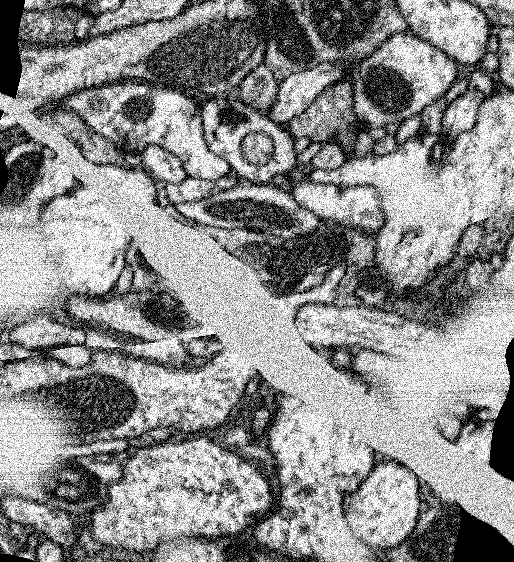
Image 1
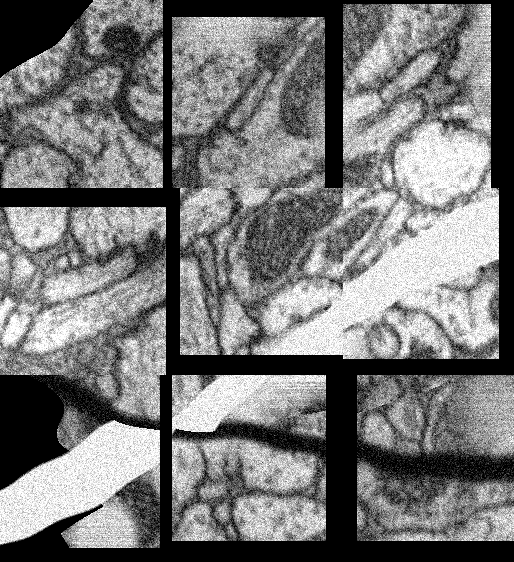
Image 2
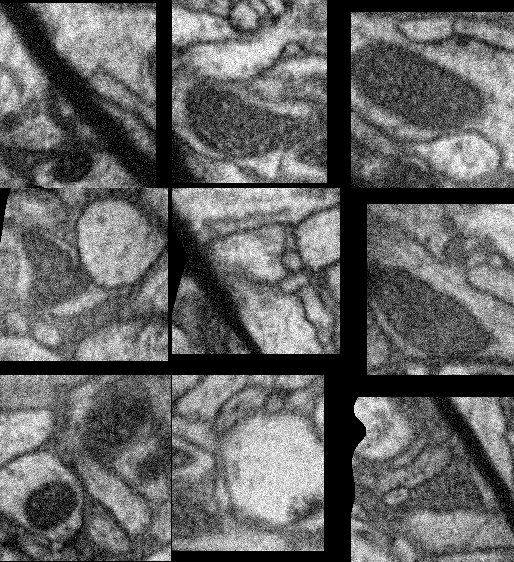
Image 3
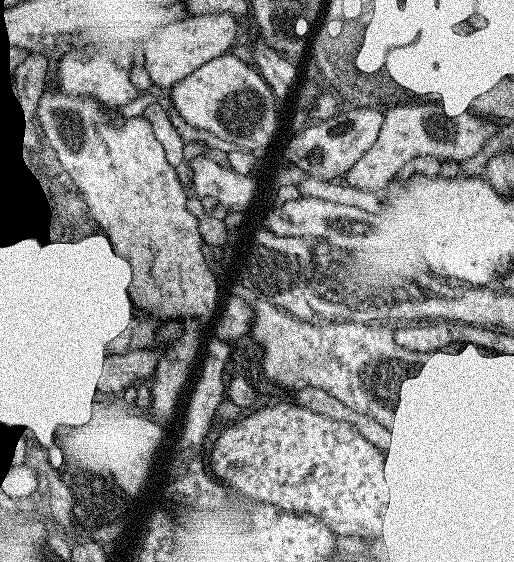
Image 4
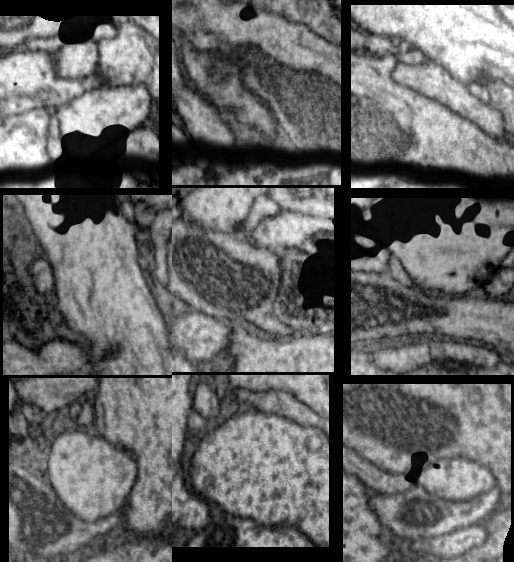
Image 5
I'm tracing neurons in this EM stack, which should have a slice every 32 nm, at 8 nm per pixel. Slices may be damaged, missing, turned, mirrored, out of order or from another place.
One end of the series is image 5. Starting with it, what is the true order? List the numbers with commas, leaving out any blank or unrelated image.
5, 4, 3, 2, 1

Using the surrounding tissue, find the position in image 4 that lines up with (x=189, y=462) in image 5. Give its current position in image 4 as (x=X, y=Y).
(x=214, y=446)

